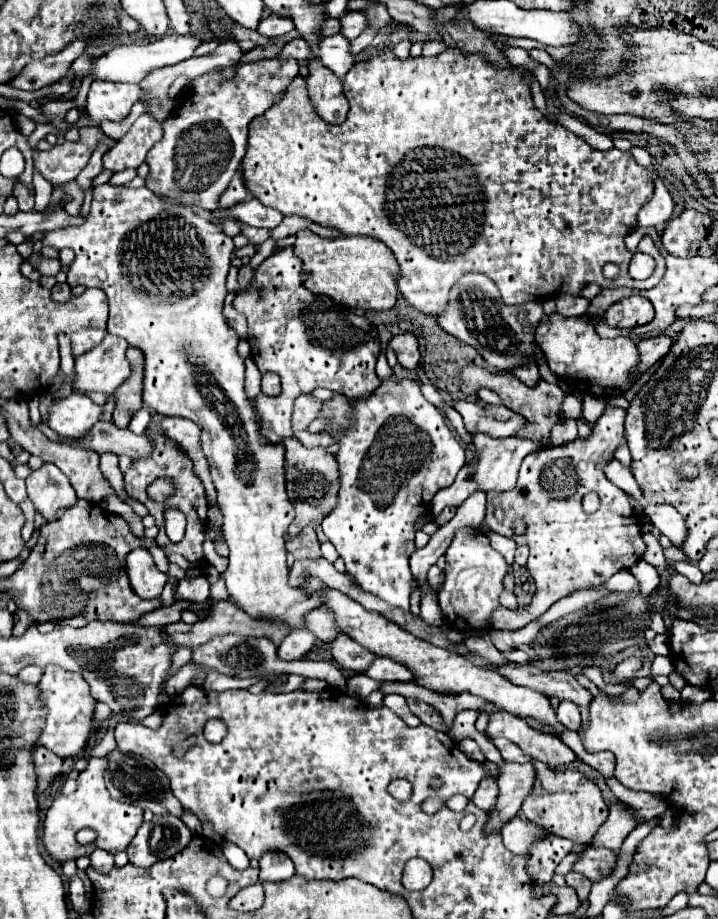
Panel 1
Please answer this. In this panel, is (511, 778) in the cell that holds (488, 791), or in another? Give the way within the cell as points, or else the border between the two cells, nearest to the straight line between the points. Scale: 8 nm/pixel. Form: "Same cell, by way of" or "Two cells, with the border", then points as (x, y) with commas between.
Two cells, with the border (487, 812), (490, 812), (492, 810), (492, 807), (494, 807), (494, 805), (496, 804), (498, 798), (499, 787), (497, 784), (497, 778)

